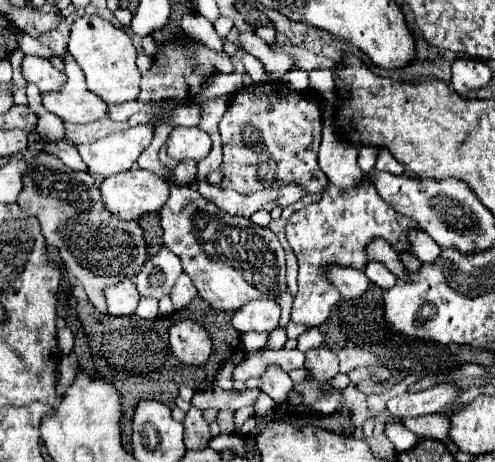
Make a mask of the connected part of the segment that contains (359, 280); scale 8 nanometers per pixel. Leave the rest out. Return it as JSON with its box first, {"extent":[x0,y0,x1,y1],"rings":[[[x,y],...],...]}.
{"extent":[328,267,372,301],"rings":[[[328,267],[328,279],[336,283],[338,291],[342,291],[342,297],[346,301],[360,299],[372,285],[362,269],[348,269],[348,267]]]}

